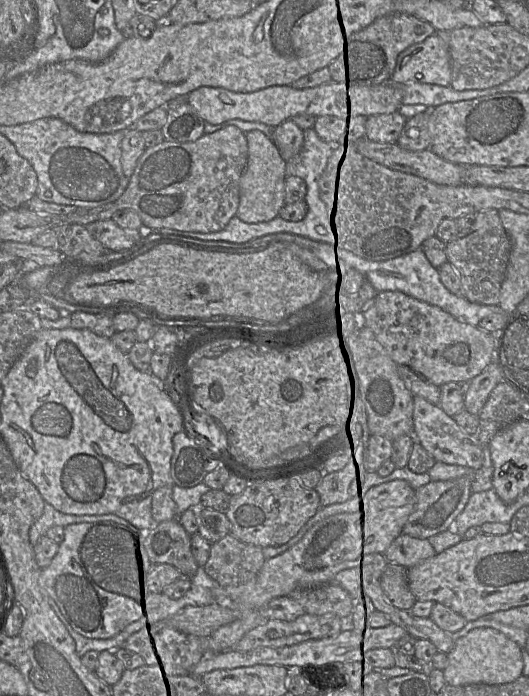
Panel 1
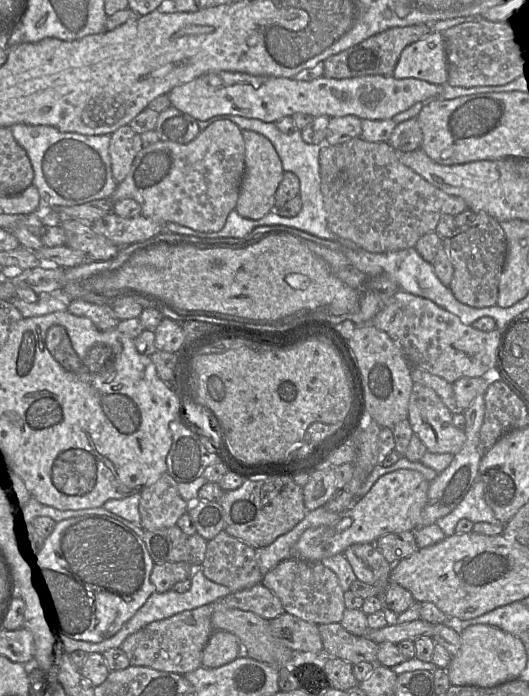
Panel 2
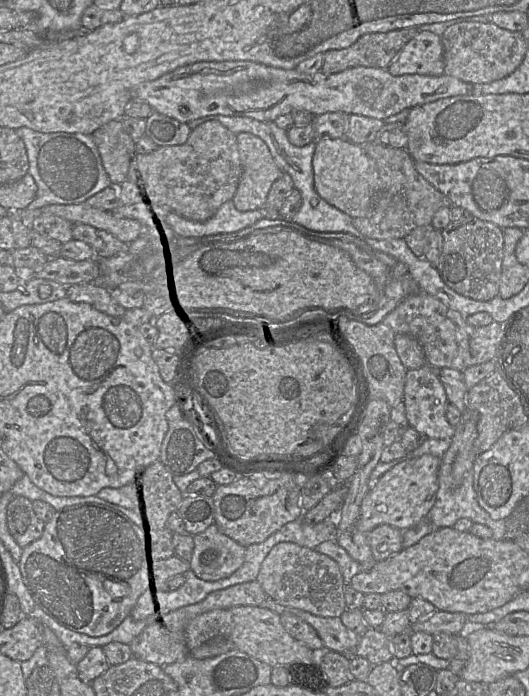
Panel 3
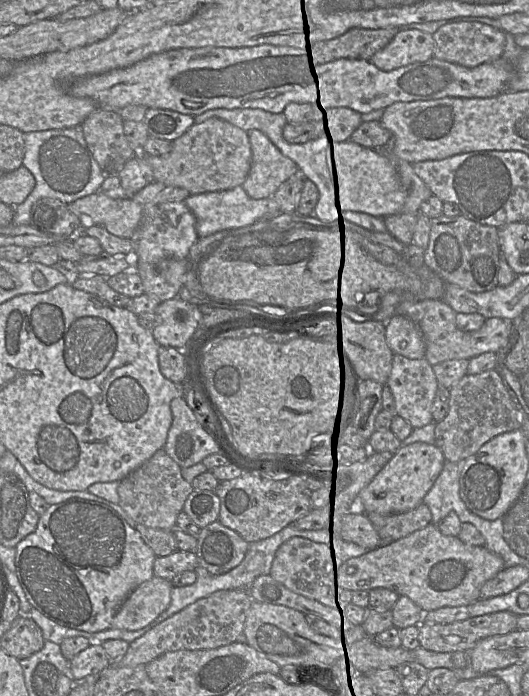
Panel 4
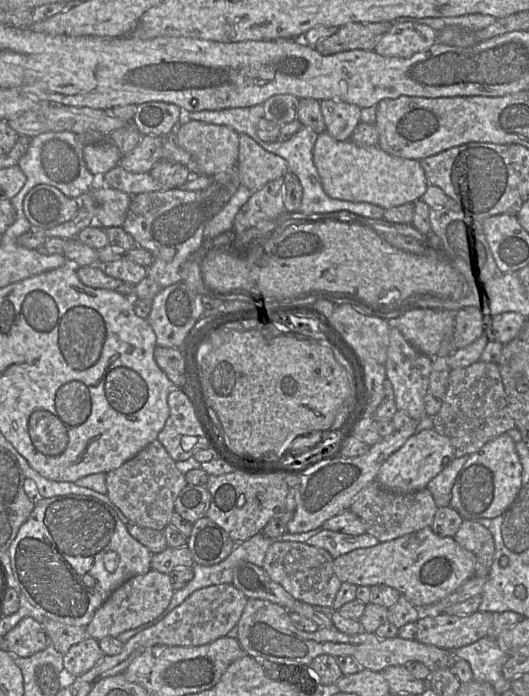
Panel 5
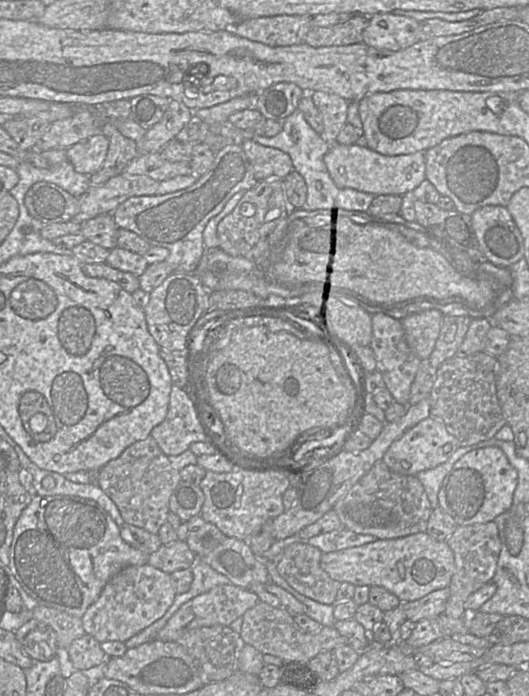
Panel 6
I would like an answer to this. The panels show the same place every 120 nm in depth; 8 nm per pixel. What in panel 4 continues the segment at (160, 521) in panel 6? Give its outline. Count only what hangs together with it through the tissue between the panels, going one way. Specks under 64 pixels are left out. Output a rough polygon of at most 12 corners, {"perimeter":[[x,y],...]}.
{"perimeter":[[162,448],[120,480],[137,524],[172,531],[193,489]]}

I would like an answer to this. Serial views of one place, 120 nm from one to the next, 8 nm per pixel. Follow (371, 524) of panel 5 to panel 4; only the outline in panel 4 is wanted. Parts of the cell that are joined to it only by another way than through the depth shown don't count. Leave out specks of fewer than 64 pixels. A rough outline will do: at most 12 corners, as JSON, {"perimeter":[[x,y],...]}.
{"perimeter":[[424,503],[403,513],[364,514],[381,546],[432,523]]}

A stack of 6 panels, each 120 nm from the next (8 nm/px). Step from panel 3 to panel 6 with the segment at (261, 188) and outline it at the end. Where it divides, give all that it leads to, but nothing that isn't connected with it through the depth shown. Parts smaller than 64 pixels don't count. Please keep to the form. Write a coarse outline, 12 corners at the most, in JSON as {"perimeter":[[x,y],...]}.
{"perimeter":[[247,137],[241,146],[258,182],[294,171],[289,155]]}

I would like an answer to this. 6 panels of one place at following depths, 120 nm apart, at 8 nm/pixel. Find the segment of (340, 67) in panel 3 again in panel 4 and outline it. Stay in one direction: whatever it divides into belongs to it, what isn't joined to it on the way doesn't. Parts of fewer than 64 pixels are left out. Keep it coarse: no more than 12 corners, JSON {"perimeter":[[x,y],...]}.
{"perimeter":[[407,27],[352,28],[300,49],[325,62],[369,60]]}

